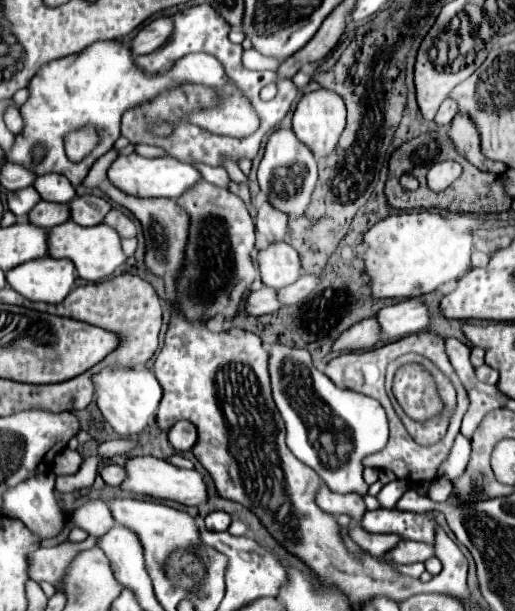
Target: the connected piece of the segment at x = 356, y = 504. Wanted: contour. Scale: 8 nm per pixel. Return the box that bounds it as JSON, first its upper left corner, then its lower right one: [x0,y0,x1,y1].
[317,486,365,522]

